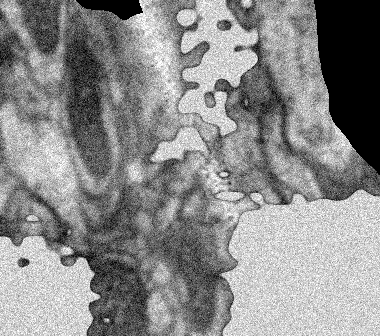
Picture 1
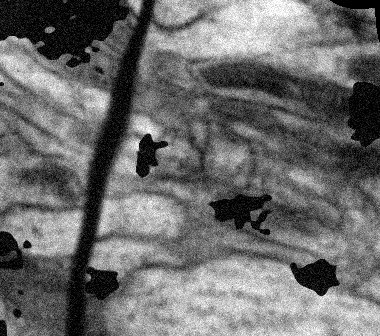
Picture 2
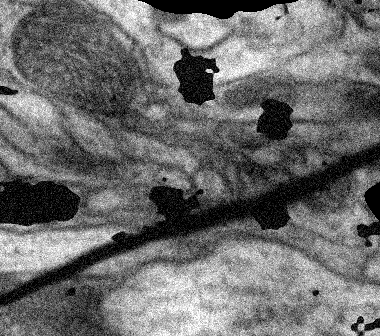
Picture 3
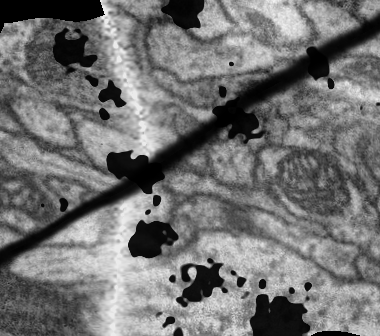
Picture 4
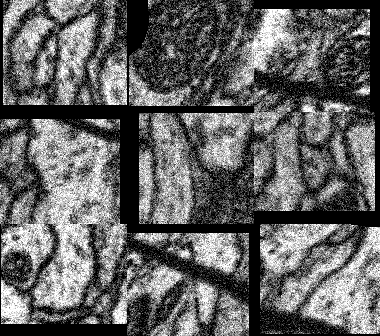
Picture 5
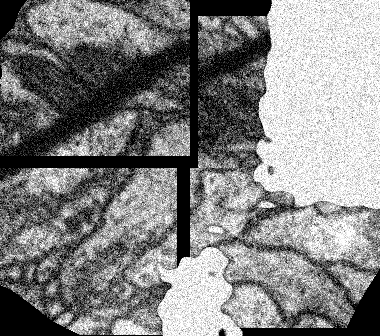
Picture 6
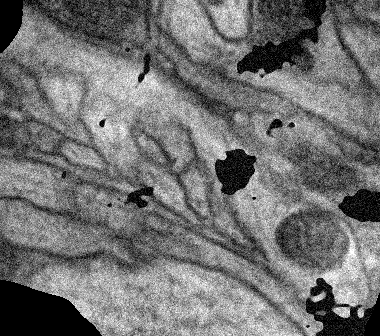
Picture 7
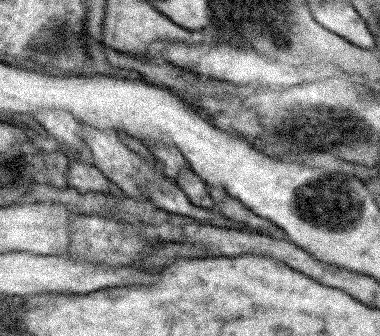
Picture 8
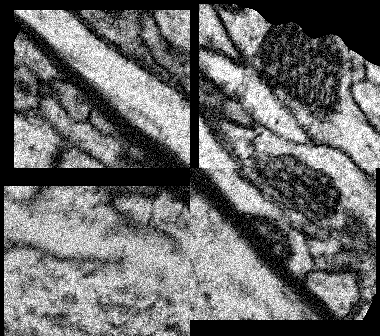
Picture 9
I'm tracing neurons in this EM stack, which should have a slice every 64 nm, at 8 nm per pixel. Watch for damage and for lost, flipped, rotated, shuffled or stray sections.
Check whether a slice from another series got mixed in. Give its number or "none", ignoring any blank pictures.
6

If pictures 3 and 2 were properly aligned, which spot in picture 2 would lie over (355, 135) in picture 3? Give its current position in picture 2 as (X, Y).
(335, 134)

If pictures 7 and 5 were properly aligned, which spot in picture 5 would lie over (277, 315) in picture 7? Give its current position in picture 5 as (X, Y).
(317, 298)

